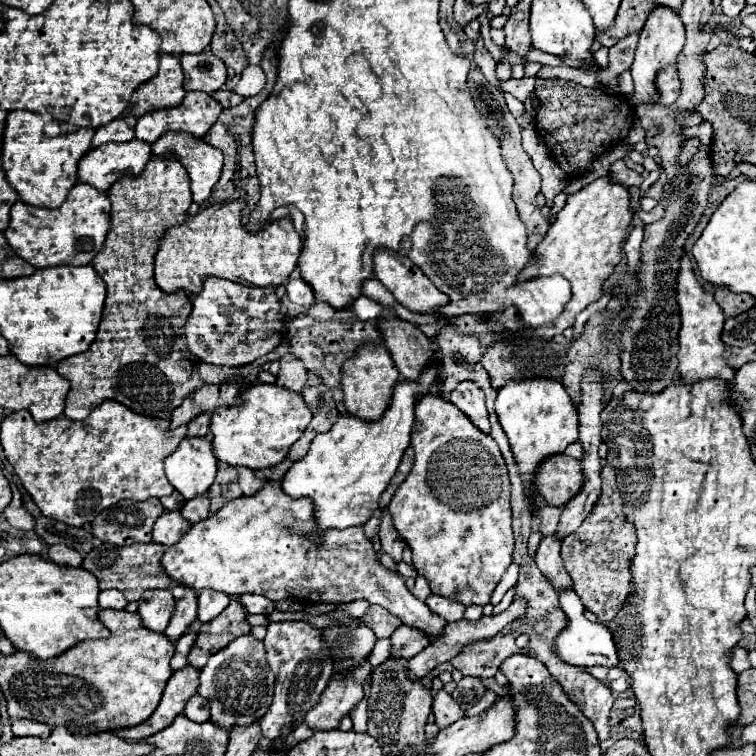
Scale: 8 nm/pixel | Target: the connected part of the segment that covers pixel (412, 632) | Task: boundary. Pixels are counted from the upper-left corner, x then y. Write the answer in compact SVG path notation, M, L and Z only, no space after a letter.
M400 625L390 639L392 639L390 653L396 657L412 657L414 653L420 653L424 647L430 645L428 637L420 635L416 627L404 627L404 625Z

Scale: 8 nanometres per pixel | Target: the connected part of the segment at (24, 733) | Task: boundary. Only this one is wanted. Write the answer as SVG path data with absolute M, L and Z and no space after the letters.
M16 719L12 723L12 733L16 737L28 737L28 735L42 737L42 723L32 723L28 719Z

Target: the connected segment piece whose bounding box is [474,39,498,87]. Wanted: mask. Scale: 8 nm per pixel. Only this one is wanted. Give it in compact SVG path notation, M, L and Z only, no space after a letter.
M478 39L476 41L476 53L474 53L474 61L476 65L480 67L480 71L484 73L484 77L498 87L498 79L496 79L496 73L494 73L494 67L496 67L496 61L492 59L492 55L488 53L488 49L484 47L484 41Z

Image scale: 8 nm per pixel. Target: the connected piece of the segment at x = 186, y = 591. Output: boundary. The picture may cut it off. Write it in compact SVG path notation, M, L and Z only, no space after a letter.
M178 583L172 587L172 595L176 599L176 611L166 627L166 635L176 641L194 621L196 621L196 607L198 607L198 601L196 601L196 591L192 591L192 587L180 587Z

